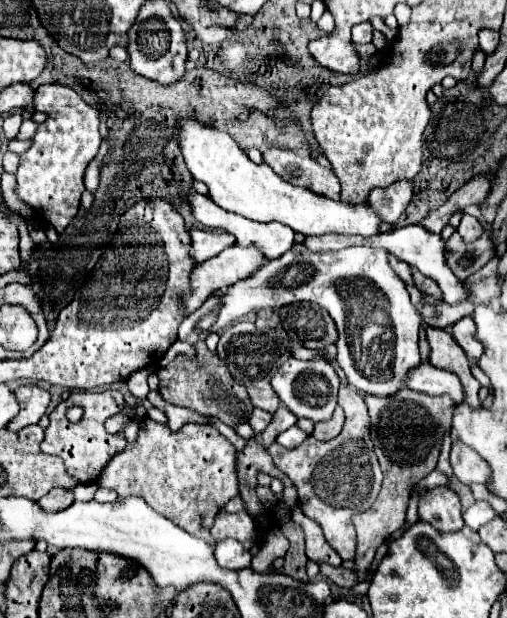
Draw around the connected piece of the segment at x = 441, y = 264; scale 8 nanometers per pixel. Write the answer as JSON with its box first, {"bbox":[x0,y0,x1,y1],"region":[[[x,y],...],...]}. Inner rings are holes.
{"bbox":[304,224,472,306],"region":[[[410,224],[410,226],[404,226],[404,228],[396,228],[388,234],[378,234],[378,238],[338,238],[336,234],[326,234],[326,238],[306,238],[304,240],[306,246],[310,246],[312,250],[338,250],[338,248],[346,248],[346,246],[354,246],[354,244],[362,244],[362,246],[372,246],[372,248],[384,248],[384,250],[390,250],[390,254],[394,254],[398,260],[406,262],[410,268],[418,270],[420,274],[424,274],[426,278],[432,278],[440,290],[442,290],[442,300],[450,306],[456,306],[456,304],[462,304],[466,302],[472,292],[468,290],[466,282],[458,280],[454,276],[454,272],[450,270],[448,262],[446,262],[446,256],[444,256],[444,238],[440,234],[430,234],[424,226],[420,224]]]}

